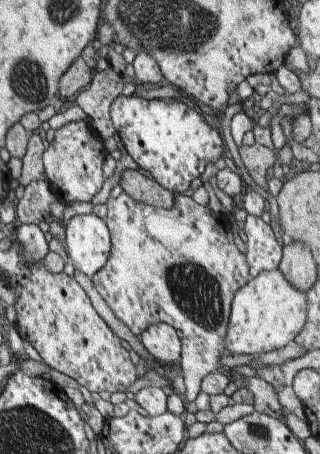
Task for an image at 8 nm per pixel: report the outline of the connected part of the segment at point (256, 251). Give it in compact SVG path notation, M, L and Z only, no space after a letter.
M247 214L244 226L250 278L257 277L262 271L278 269L282 246L277 242L271 225L262 218Z

